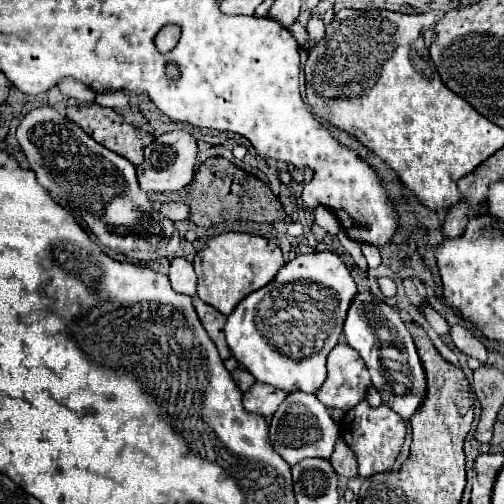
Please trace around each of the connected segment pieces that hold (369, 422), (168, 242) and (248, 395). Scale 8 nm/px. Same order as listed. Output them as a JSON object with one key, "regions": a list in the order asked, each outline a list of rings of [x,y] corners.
{"regions":[[[[363,400],[363,404],[357,404],[351,412],[347,412],[343,416],[341,436],[347,442],[347,446],[355,452],[355,458],[359,464],[359,474],[371,476],[377,472],[385,472],[393,466],[393,462],[403,446],[403,440],[405,440],[405,422],[389,406],[381,404],[379,408],[371,408]]],[[[51,106],[31,110],[21,120],[15,136],[31,170],[37,174],[37,182],[59,206],[79,216],[103,246],[135,262],[171,260],[179,256],[179,232],[169,218],[151,206],[147,194],[137,184],[135,166],[129,160],[95,142],[75,122]]],[[[253,384],[247,392],[243,392],[243,408],[251,414],[259,414],[263,418],[271,418],[279,404],[285,400],[287,392],[273,388],[269,384]]]]}

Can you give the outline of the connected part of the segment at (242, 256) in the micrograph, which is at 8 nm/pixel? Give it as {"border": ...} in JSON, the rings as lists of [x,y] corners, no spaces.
{"border":[[[227,232],[211,238],[207,246],[195,254],[193,260],[195,272],[199,276],[197,296],[217,308],[221,314],[231,314],[233,308],[251,292],[267,286],[275,274],[285,266],[285,258],[281,254],[281,248],[267,238],[253,236],[253,234],[239,234],[239,232]]]}

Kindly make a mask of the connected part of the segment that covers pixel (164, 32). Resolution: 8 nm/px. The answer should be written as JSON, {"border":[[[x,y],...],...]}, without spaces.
{"border":[[[176,25],[163,27],[156,36],[155,44],[161,53],[171,51],[177,44],[181,35],[181,28]]]}

